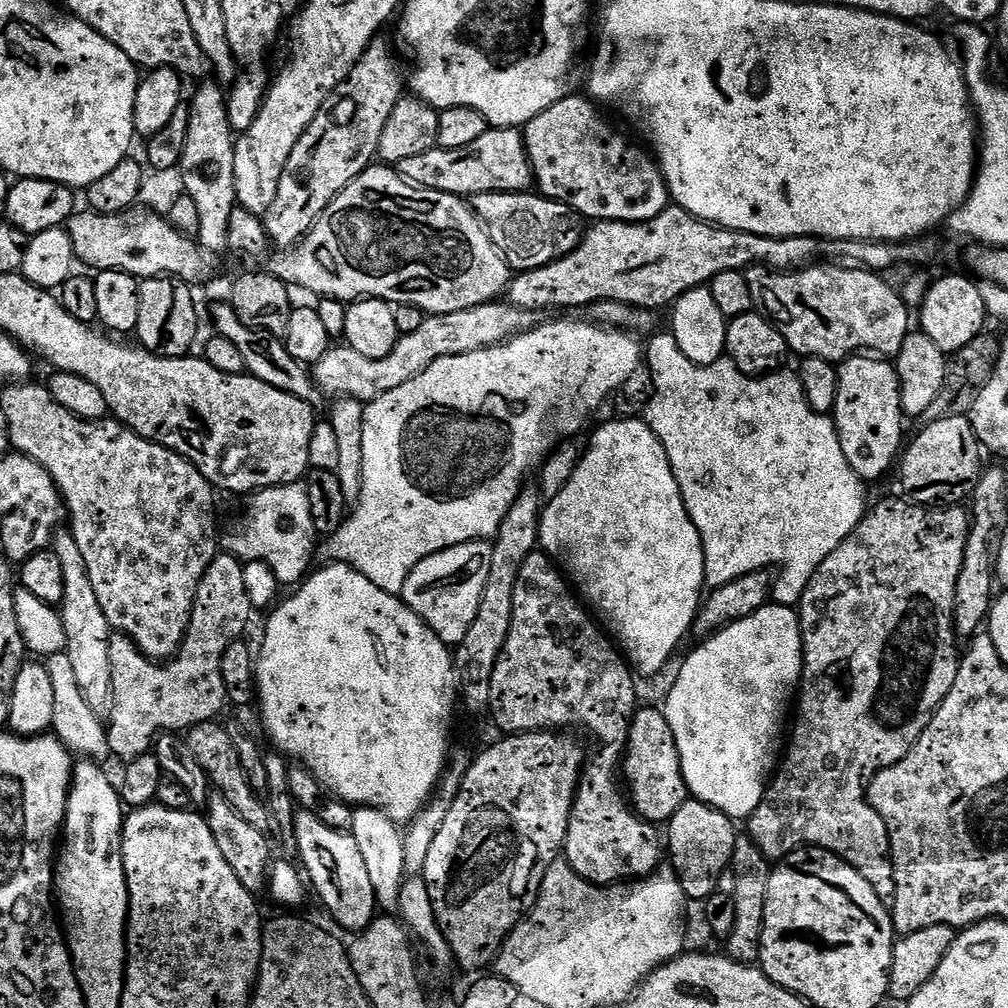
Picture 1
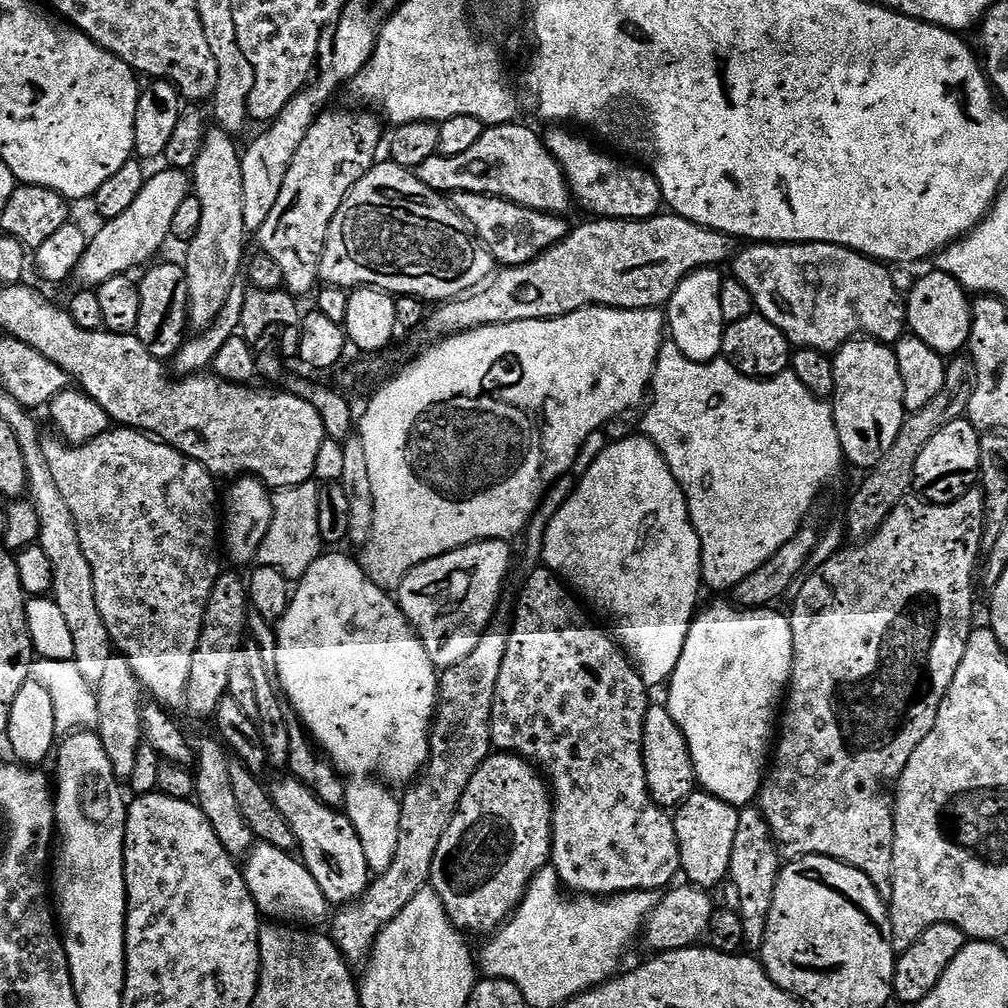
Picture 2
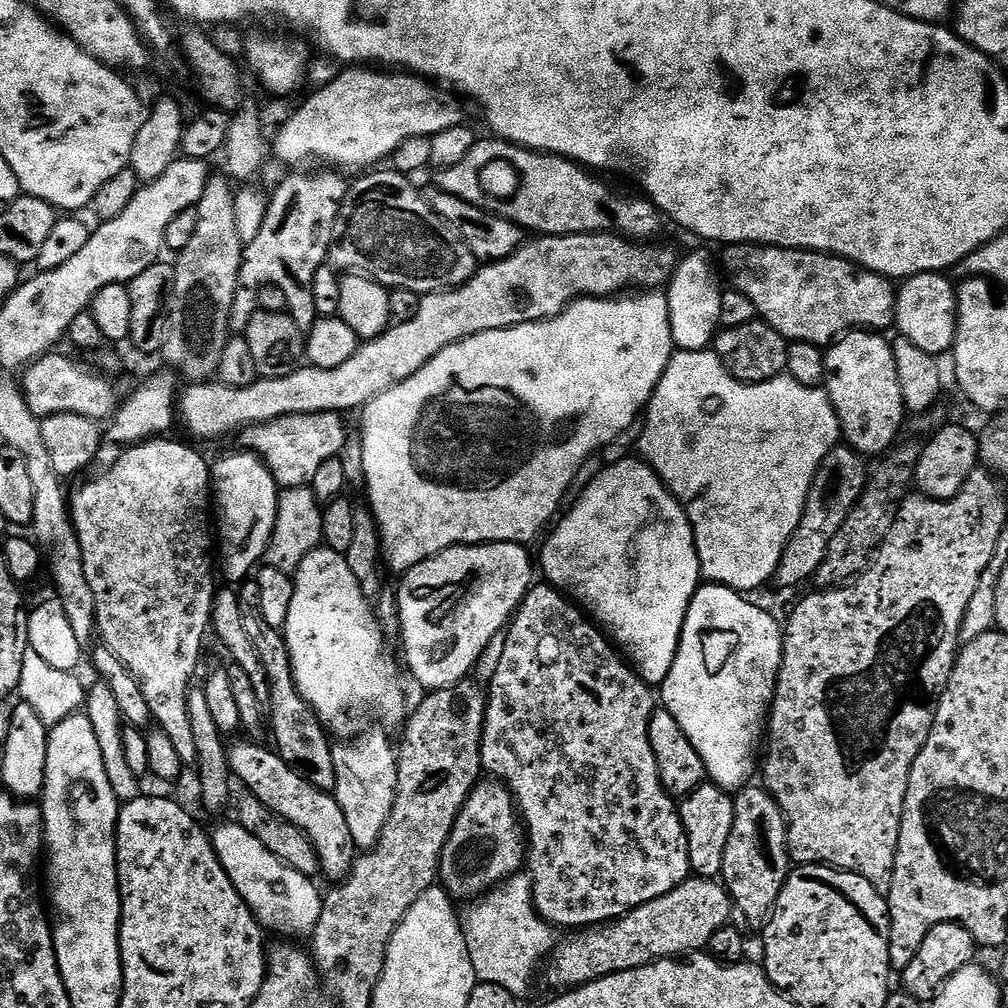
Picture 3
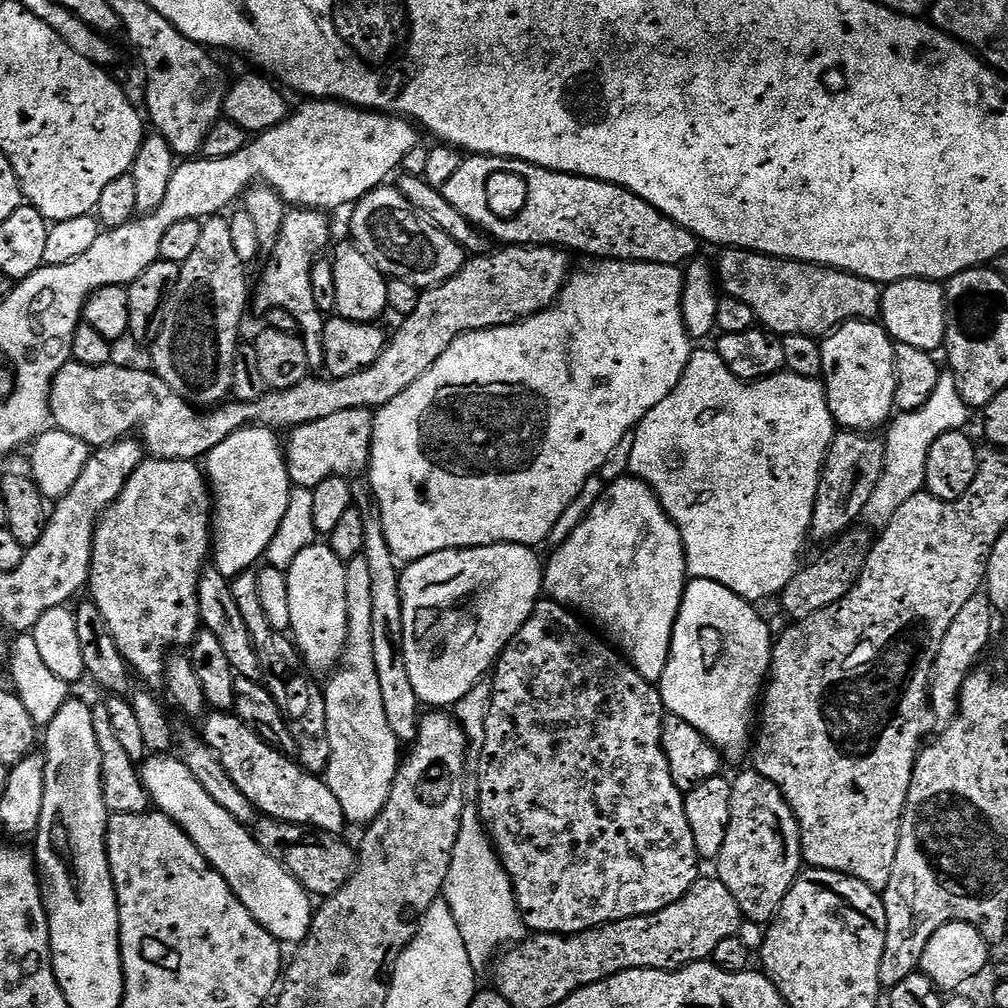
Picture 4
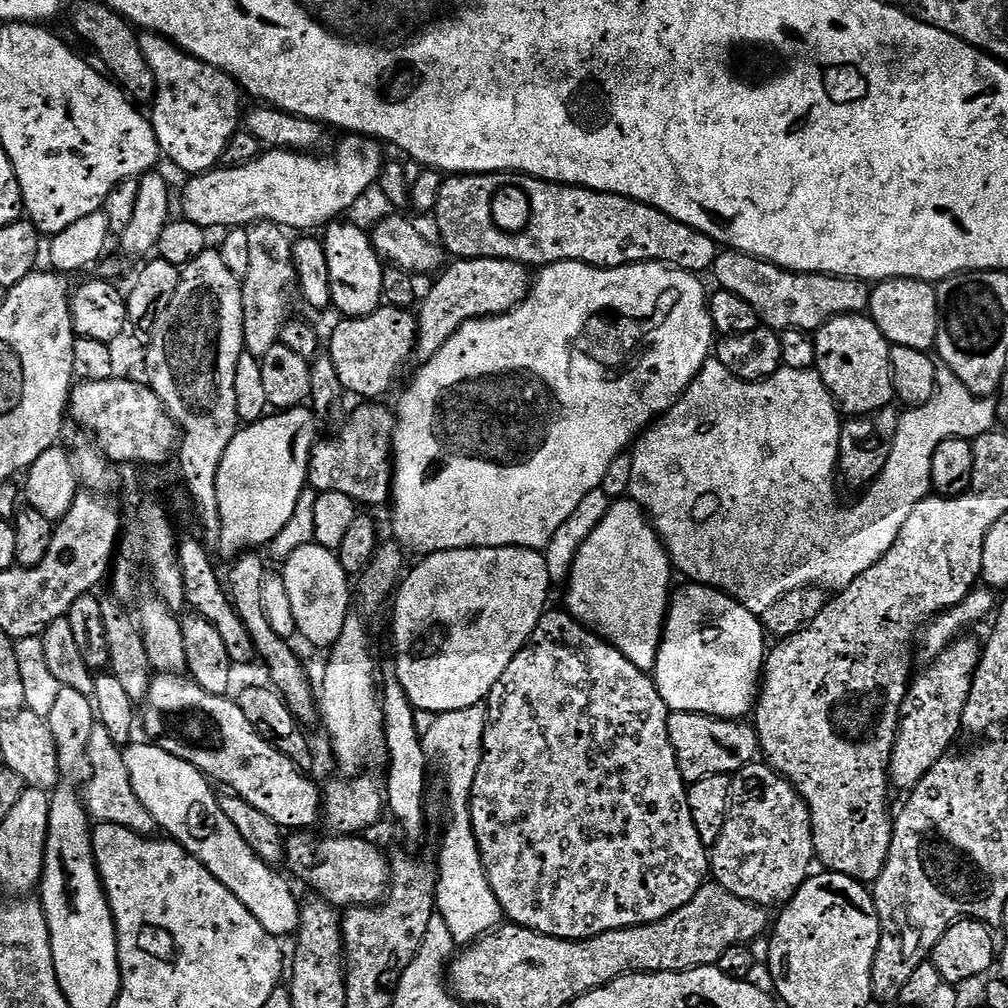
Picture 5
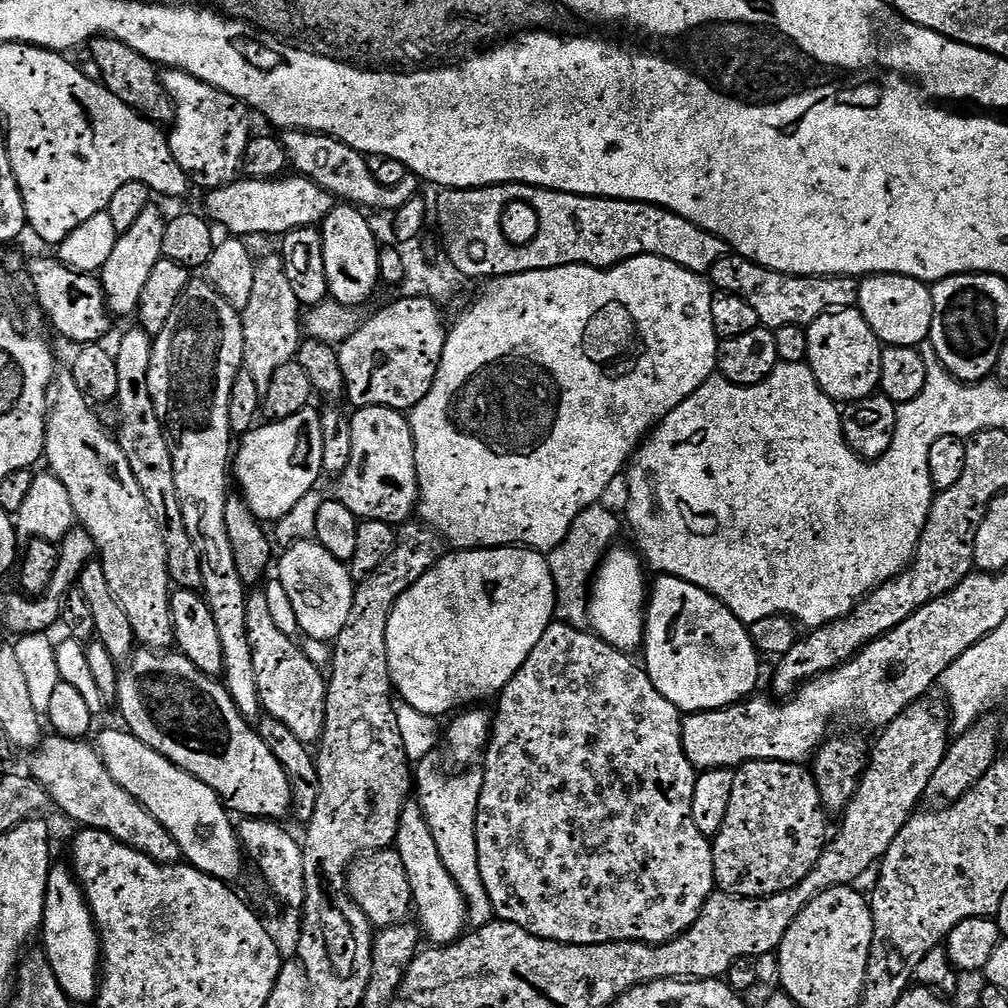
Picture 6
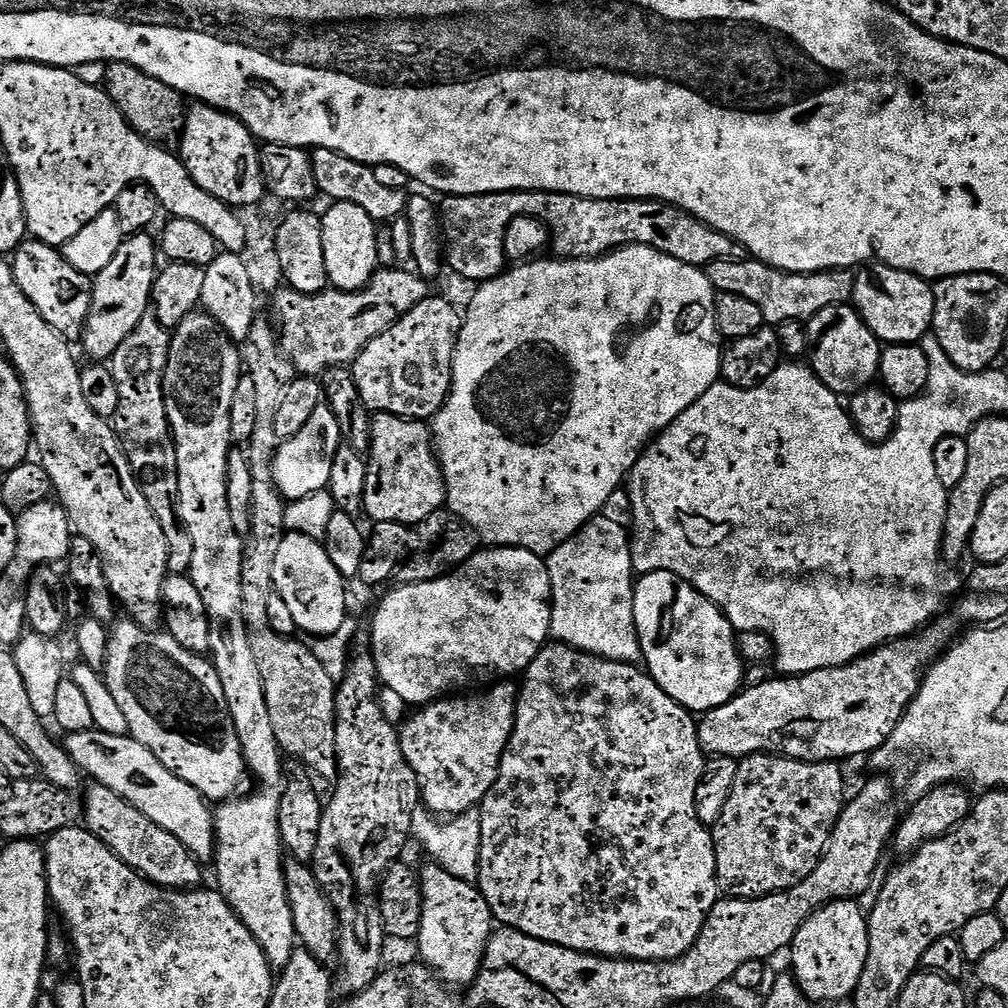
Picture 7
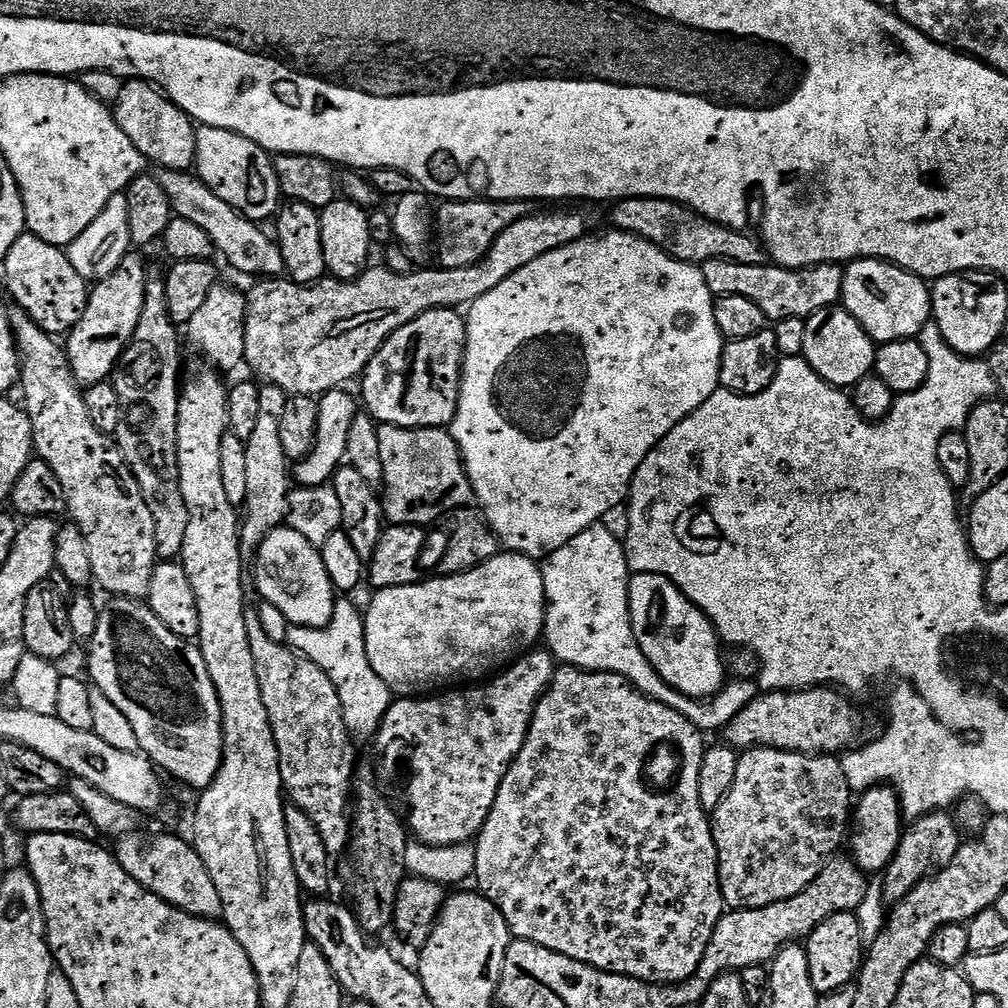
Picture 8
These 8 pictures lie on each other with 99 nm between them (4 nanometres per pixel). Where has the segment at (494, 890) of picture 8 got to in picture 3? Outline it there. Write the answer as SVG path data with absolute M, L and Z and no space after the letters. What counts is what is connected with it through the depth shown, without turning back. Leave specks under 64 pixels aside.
M547 582L529 588L506 631L506 651L502 653L502 662L498 662L498 670L490 682L491 687L487 689L488 709L484 719L480 766L489 777L503 784L516 802L522 828L526 833L526 872L532 878L532 900L536 903L536 913L557 929L584 930L589 926L603 926L646 902L654 902L654 898L662 898L662 894L670 894L670 890L689 879L692 872L680 810L677 801L662 786L658 762L648 737L650 718L657 711L658 700L652 697L653 689L609 643L605 633L560 589Z

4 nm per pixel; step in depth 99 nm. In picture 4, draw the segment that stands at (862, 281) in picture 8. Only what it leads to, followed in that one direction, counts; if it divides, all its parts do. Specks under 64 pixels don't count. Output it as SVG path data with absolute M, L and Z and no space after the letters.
M918 278L899 280L883 289L880 320L896 344L918 346L918 350L933 354L944 348L948 329L948 303L944 297L944 289L943 283Z

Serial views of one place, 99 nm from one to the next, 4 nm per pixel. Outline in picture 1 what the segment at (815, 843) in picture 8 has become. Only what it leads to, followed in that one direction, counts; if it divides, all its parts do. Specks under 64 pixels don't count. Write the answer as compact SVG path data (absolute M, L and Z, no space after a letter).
M746 834L736 837L731 868L737 875L737 886L734 894L734 930L726 938L726 954L732 960L749 966L755 965L760 959L760 943L764 929L764 915L766 914L766 894L770 890L770 878L773 865L764 857L762 850Z

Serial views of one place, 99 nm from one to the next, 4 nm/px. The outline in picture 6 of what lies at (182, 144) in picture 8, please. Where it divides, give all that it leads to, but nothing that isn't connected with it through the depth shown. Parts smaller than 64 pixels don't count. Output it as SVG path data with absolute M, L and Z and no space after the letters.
M109 36L93 39L91 48L90 59L98 66L99 79L105 88L110 89L118 98L122 98L122 102L126 102L126 106L134 109L139 116L144 116L161 126L171 125L176 116L176 108L172 105L170 94L164 89L164 81L157 65L138 54L138 50L126 46L126 42L118 42Z

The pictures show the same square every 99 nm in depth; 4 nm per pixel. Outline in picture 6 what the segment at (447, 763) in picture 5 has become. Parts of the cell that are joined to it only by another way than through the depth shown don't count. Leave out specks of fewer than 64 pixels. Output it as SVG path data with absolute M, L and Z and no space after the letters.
M430 755L415 765L414 796L430 826L430 834L434 834L438 854L442 854L442 866L450 870L450 878L454 878L468 904L471 927L478 929L494 919L490 894L486 894L486 886L482 886L482 870L478 870L476 845L476 815L484 774L480 770L464 770L461 776L447 776L436 759L435 755Z

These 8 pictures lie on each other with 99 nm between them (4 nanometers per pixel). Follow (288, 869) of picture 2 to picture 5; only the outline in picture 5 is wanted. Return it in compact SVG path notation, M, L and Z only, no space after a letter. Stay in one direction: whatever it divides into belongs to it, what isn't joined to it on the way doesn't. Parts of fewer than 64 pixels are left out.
M154 742L143 743L127 745L123 749L124 761L134 794L138 794L142 806L154 814L157 829L164 831L165 828L171 839L198 858L198 862L202 862L202 866L206 866L206 870L210 870L210 874L214 874L214 878L218 878L218 882L222 882L222 886L226 886L226 890L230 890L230 894L234 894L234 898L238 898L258 922L262 922L271 936L291 937L300 926L301 901L296 901L291 886L276 873L279 871L262 862L262 858L246 846L242 834L238 834L230 818L222 814L217 793L212 793L213 785L208 777L190 766L190 762L166 754L166 750Z

